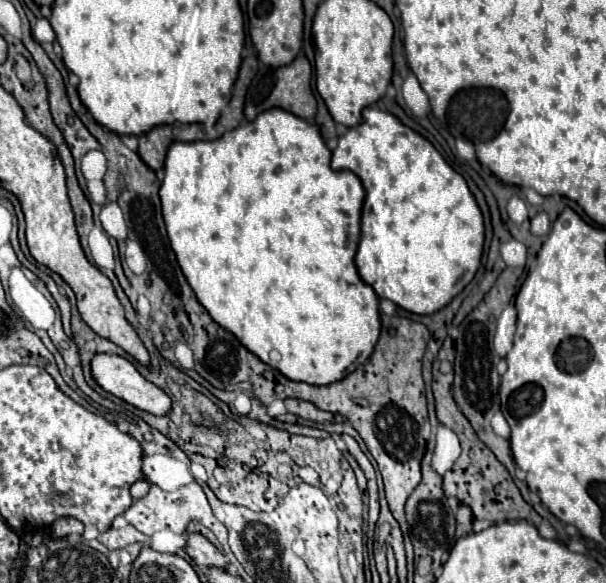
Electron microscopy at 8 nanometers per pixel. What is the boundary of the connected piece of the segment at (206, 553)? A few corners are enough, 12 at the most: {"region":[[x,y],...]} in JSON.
{"region":[[187,531],[185,553],[199,567],[227,567],[201,533]]}

